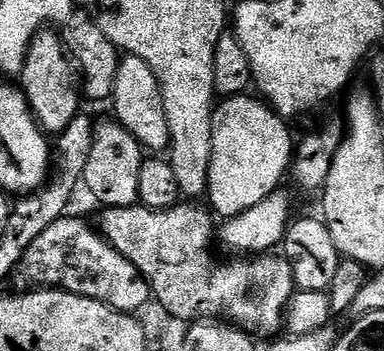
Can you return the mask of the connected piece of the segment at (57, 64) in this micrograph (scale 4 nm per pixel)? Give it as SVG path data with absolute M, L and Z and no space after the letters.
M43 30L31 42L22 67L20 88L26 93L26 101L30 104L35 120L47 134L62 133L79 116L80 73L57 31Z

